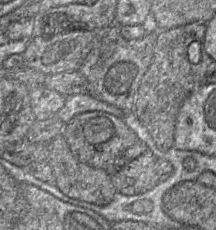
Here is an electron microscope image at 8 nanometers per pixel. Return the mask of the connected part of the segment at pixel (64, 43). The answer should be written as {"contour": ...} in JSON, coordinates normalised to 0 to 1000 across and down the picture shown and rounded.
{"contour":[[[310,83],[282,113],[319,113],[241,161],[148,161],[102,235],[111,278],[204,326],[361,309],[412,217],[426,139],[338,122]]]}

